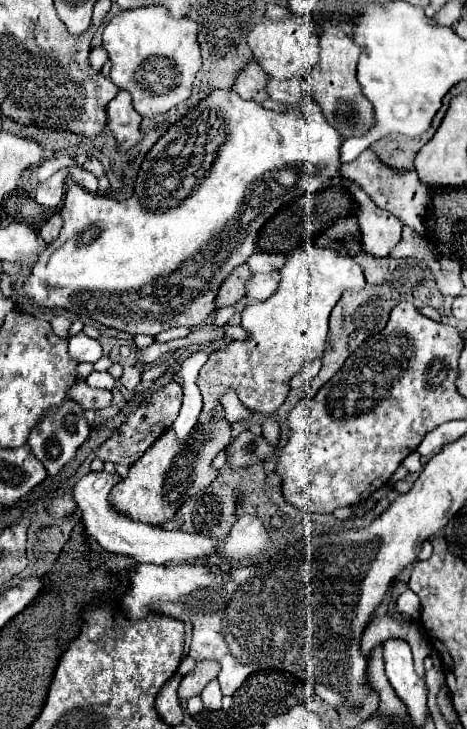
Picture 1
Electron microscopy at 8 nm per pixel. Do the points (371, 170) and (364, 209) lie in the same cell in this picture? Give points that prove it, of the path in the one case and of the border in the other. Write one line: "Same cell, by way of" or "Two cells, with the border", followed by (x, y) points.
Two cells, with the border (342, 179), (359, 185), (366, 193), (366, 196), (369, 196), (370, 200), (377, 207), (398, 217), (398, 220), (401, 220), (404, 226)

